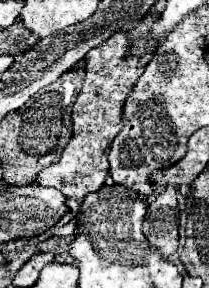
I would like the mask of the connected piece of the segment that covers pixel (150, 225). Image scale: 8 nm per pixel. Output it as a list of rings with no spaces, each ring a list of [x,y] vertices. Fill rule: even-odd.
[[[167,186],[149,204],[143,222],[143,234],[163,258],[169,258],[179,248],[179,204],[175,194],[177,188]]]

